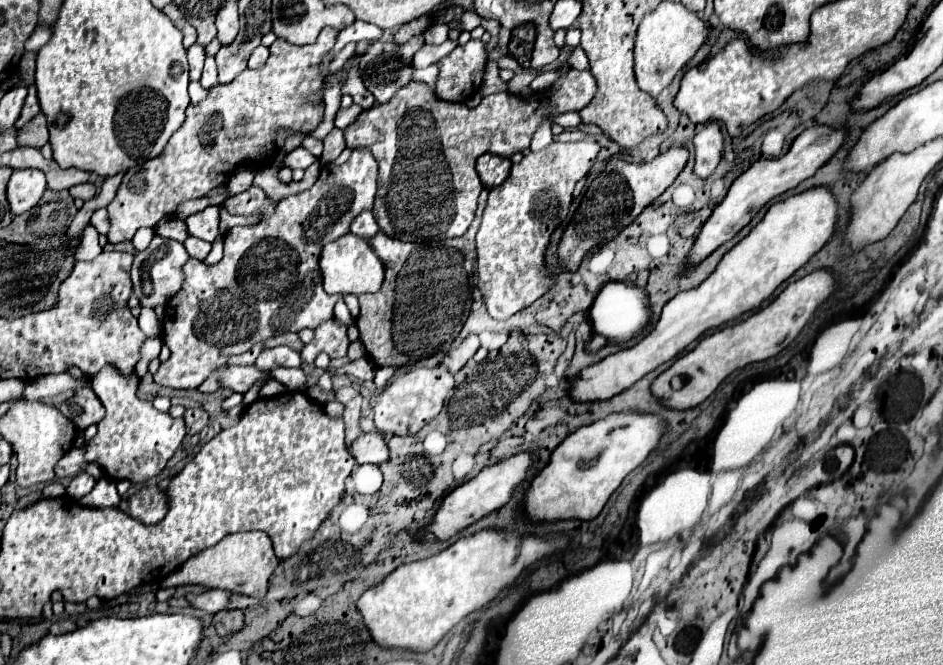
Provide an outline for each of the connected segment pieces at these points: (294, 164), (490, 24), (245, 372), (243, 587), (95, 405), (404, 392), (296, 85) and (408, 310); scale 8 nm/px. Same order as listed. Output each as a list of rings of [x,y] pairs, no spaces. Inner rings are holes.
[[[297,148],[297,150],[293,150],[293,152],[289,152],[285,158],[283,158],[283,166],[287,166],[287,168],[307,168],[307,166],[311,166],[313,162],[315,162],[317,158],[309,152],[309,150],[305,150],[305,148]]]
[[[483,20],[481,26],[491,34],[491,42],[487,44],[487,54],[489,54],[489,52],[491,52],[493,48],[497,48],[497,44],[499,44],[499,30],[501,30],[501,26],[499,26],[497,20]]]
[[[221,366],[215,370],[221,376],[223,388],[231,388],[235,392],[245,394],[253,384],[267,378],[267,372],[257,366]]]
[[[237,532],[225,536],[211,548],[191,556],[179,570],[163,579],[160,588],[167,586],[187,586],[199,584],[205,588],[221,588],[235,594],[245,594],[251,598],[263,598],[267,594],[267,582],[273,574],[279,558],[273,554],[271,540],[265,532]]]
[[[89,386],[79,388],[69,400],[59,406],[59,410],[65,418],[71,418],[79,430],[85,430],[89,424],[97,424],[105,416],[103,404]]]
[[[445,366],[435,368],[413,368],[403,374],[399,374],[393,382],[389,382],[381,392],[373,394],[369,404],[375,412],[375,426],[385,436],[413,436],[417,434],[431,418],[435,418],[443,402],[449,394],[449,390],[455,386],[453,374]]]
[[[323,28],[317,42],[309,44],[309,46],[293,46],[293,44],[277,38],[271,44],[269,60],[261,70],[245,70],[233,82],[223,84],[223,86],[213,86],[203,102],[189,104],[187,120],[169,138],[165,152],[153,160],[147,160],[143,166],[131,168],[125,172],[115,198],[107,206],[109,220],[111,220],[107,240],[111,244],[131,240],[133,234],[137,232],[137,228],[155,226],[161,218],[173,216],[181,202],[191,200],[191,198],[203,198],[213,188],[227,184],[229,176],[235,172],[235,168],[241,168],[243,162],[245,162],[245,166],[251,166],[255,170],[269,166],[277,152],[277,150],[269,150],[269,144],[273,142],[273,138],[279,130],[289,130],[289,132],[315,130],[325,118],[325,112],[323,112],[325,104],[321,100],[315,100],[315,102],[307,100],[307,92],[321,90],[321,86],[325,82],[325,74],[319,70],[319,64],[325,60],[327,52],[335,46],[337,34],[339,34],[339,30],[335,30],[335,28]]]
[[[483,188],[481,196],[479,196],[475,220],[471,222],[469,230],[459,238],[433,242],[433,244],[407,244],[407,242],[401,242],[401,240],[387,238],[387,234],[383,234],[381,230],[375,236],[367,238],[371,242],[371,248],[379,254],[379,258],[383,258],[387,274],[385,274],[383,286],[379,288],[379,292],[359,296],[361,312],[359,312],[359,318],[355,322],[359,326],[365,350],[373,358],[373,364],[377,368],[379,366],[395,366],[395,368],[413,366],[415,362],[419,362],[423,358],[429,358],[437,352],[445,352],[447,346],[461,332],[461,328],[463,328],[463,324],[469,316],[469,306],[471,306],[473,264],[475,264],[475,256],[477,256],[475,254],[475,234],[477,234],[477,228],[481,224],[481,212],[485,208],[487,194],[489,194],[489,190]],[[415,334],[417,336],[421,334],[421,346],[401,346],[401,344],[407,342],[407,336],[411,338]]]

